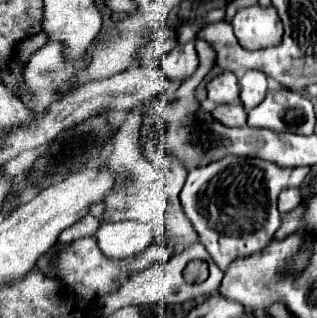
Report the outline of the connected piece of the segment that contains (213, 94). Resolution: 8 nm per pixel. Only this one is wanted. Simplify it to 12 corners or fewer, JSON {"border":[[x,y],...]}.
{"border":[[229,71],[207,83],[213,103],[231,103],[239,97],[237,77]]}

